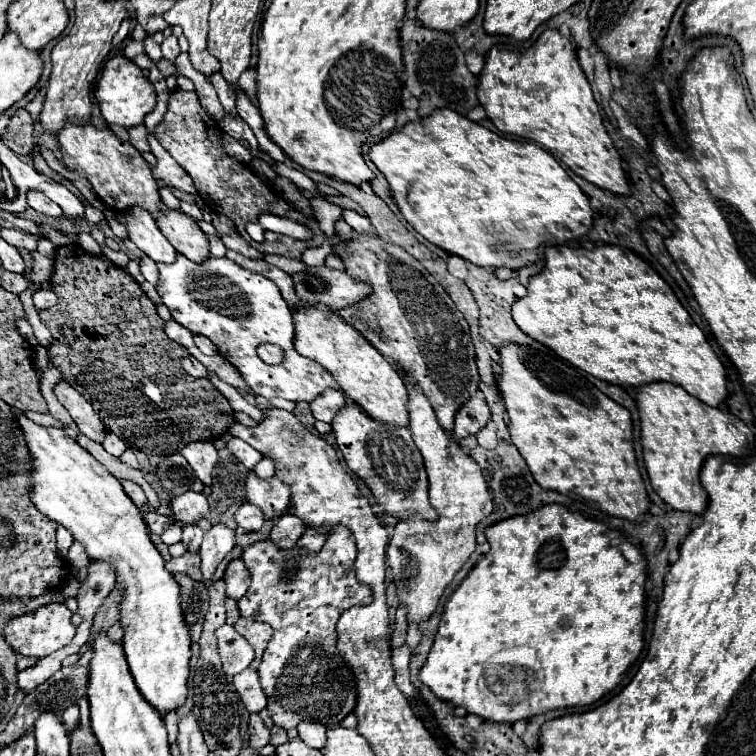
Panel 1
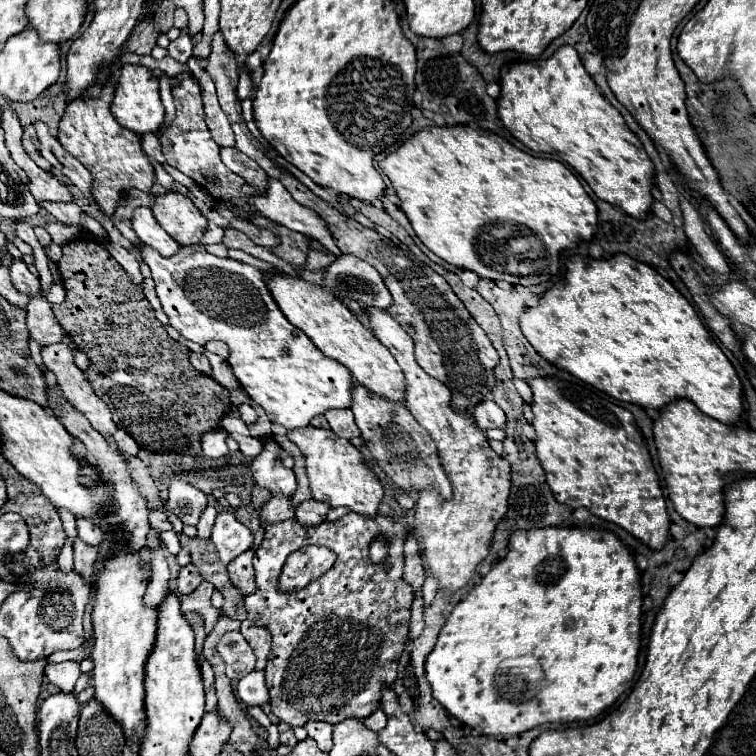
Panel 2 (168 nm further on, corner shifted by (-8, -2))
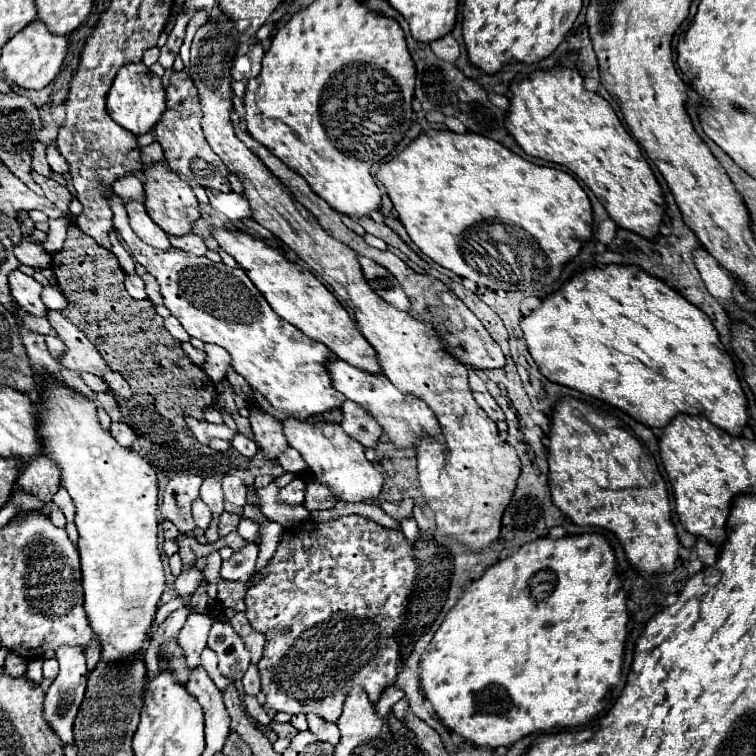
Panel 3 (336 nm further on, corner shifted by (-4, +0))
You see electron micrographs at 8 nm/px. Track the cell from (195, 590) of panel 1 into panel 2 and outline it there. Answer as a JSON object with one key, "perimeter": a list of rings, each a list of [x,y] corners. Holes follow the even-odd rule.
{"perimeter":[[[189,563],[181,569],[181,573],[177,577],[177,593],[179,595],[191,595],[199,587],[201,581],[203,581],[203,577],[199,577],[199,571],[195,569],[195,565]]]}

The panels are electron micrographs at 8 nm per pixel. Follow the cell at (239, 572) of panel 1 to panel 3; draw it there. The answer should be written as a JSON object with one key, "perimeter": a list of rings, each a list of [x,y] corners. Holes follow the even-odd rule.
{"perimeter":[[[245,541],[245,547],[241,551],[235,551],[231,559],[223,561],[221,577],[227,581],[249,581],[253,577],[257,553],[259,547],[251,541]]]}

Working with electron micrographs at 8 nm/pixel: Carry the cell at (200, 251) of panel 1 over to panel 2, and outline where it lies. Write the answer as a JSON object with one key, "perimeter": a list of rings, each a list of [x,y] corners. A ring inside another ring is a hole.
{"perimeter":[[[167,191],[155,197],[153,215],[157,223],[179,245],[185,245],[185,247],[197,247],[207,229],[207,219],[191,203],[191,199],[175,191]]]}

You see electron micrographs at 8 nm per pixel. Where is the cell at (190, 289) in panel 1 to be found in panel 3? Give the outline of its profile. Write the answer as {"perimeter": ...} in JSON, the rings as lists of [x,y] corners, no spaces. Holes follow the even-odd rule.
{"perimeter":[[[109,187],[105,197],[113,211],[115,231],[123,237],[133,259],[159,281],[165,299],[163,305],[179,319],[191,337],[223,347],[231,355],[235,371],[241,373],[253,389],[261,391],[275,409],[287,415],[295,415],[303,421],[343,405],[345,397],[331,387],[331,377],[325,367],[331,351],[281,319],[243,269],[231,269],[225,263],[213,263],[207,257],[197,257],[181,249],[165,251],[145,245],[131,231],[125,203],[119,195]]]}

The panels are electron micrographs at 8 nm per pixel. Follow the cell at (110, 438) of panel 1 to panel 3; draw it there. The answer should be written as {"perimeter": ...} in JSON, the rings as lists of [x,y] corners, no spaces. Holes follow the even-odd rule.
{"perimeter":[[[111,423],[109,431],[123,447],[131,447],[131,443],[135,441],[135,431],[125,423]]]}

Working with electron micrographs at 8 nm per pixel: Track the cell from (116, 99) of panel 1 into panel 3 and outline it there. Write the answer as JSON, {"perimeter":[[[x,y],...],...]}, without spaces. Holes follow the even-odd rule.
{"perimeter":[[[131,63],[121,67],[107,95],[107,113],[121,127],[139,137],[149,133],[157,125],[163,111],[165,111],[165,89],[161,79],[155,73],[151,73],[149,67],[143,63]]]}

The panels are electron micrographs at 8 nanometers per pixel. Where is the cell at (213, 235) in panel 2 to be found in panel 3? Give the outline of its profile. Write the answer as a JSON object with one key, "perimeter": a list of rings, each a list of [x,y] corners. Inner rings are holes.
{"perimeter":[[[193,233],[185,235],[185,237],[169,237],[169,241],[171,241],[171,247],[193,253],[193,255],[205,255],[207,253],[207,247],[205,247],[203,239],[193,235]]]}

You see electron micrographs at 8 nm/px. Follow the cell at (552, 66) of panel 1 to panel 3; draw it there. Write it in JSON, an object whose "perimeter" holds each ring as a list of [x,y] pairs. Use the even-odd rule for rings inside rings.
{"perimeter":[[[553,67],[545,75],[539,75],[539,79],[525,79],[525,81],[513,81],[511,83],[511,107],[507,115],[507,131],[515,137],[515,141],[521,145],[521,149],[537,159],[557,163],[567,167],[575,177],[579,177],[601,201],[609,217],[627,231],[633,231],[645,239],[655,239],[659,235],[659,227],[665,215],[665,197],[663,191],[645,161],[641,147],[633,141],[633,137],[625,131],[619,117],[615,115],[609,101],[599,97],[597,93],[591,93],[583,87],[583,79],[575,69],[561,69]]]}

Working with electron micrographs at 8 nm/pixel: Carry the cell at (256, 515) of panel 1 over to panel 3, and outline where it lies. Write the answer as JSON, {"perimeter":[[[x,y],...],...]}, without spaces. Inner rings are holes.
{"perimeter":[[[293,479],[289,485],[285,485],[281,489],[279,497],[281,497],[283,503],[289,503],[289,505],[303,503],[303,499],[305,499],[305,483],[301,479]]]}

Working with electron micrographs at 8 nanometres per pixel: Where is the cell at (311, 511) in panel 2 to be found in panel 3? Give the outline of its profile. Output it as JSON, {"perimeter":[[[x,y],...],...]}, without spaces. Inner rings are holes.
{"perimeter":[[[313,481],[313,483],[307,485],[307,497],[305,497],[305,503],[303,505],[309,511],[315,511],[315,509],[331,509],[335,503],[337,503],[337,499],[335,499],[335,495],[331,493],[331,489],[327,485],[317,483],[317,481]]]}

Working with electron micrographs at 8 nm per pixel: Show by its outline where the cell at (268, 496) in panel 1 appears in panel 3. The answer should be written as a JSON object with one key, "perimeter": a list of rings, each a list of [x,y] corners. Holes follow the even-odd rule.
{"perimeter":[[[251,405],[249,411],[251,411],[249,421],[251,421],[259,449],[265,455],[269,455],[271,459],[277,459],[277,455],[289,447],[281,421],[275,419],[271,413],[263,411],[261,407],[255,407],[255,405]]]}

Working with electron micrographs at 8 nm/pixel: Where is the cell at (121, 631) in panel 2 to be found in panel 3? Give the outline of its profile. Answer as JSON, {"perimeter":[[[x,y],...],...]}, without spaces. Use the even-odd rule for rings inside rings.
{"perimeter":[[[47,377],[41,395],[33,401],[35,417],[39,419],[39,441],[41,451],[47,455],[61,471],[61,485],[67,489],[75,503],[75,525],[79,531],[79,555],[81,573],[85,589],[85,611],[91,621],[93,633],[103,645],[101,659],[117,661],[127,659],[141,651],[147,643],[147,635],[157,611],[159,597],[165,589],[163,565],[159,555],[159,523],[157,523],[157,495],[159,481],[155,467],[145,461],[139,453],[129,447],[119,445],[109,431],[99,425],[97,407],[91,399],[83,397],[79,391],[69,387],[63,379]]]}

